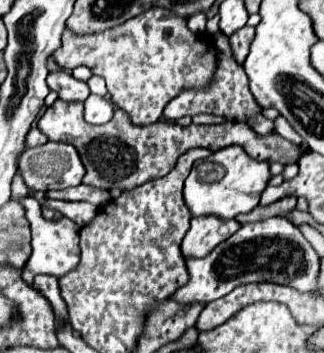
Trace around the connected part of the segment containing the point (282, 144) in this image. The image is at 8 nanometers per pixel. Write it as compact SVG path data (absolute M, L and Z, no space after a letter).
M57 99L55 105L45 111L45 115L39 119L37 125L49 137L49 141L71 143L77 149L85 165L83 183L97 189L129 191L133 187L139 187L141 183L163 177L175 167L177 159L193 147L219 151L229 145L241 145L257 161L269 159L269 161L281 161L281 163L295 163L299 155L299 147L289 143L281 135L275 133L275 135L261 137L253 133L253 129L249 129L247 123L241 123L241 121L225 121L219 125L193 125L191 123L187 127L181 127L175 121L159 119L153 125L135 125L129 119L127 111L117 109L113 119L105 123L105 135L103 135L101 127L85 125L83 104L83 102L63 103L61 99Z

